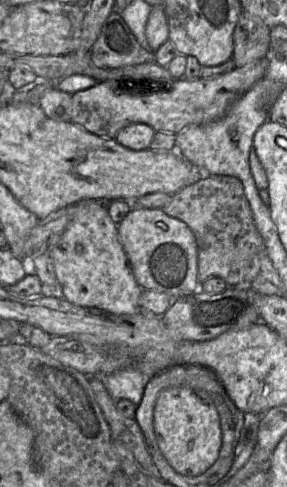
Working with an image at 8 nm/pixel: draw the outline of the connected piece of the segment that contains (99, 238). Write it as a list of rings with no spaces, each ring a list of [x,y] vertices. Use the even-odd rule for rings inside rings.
[[[85,199],[77,203],[77,214],[68,224],[60,240],[48,251],[63,297],[70,303],[83,307],[96,307],[106,312],[125,315],[140,311],[138,304],[142,288],[137,283],[127,255],[119,240],[117,224],[109,215],[106,202]]]

